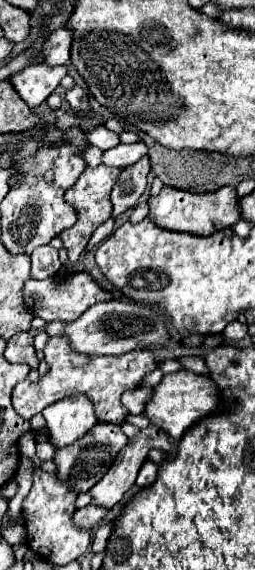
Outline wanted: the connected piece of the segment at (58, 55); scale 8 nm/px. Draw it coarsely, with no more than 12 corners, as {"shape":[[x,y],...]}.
{"shape":[[71,28],[55,30],[43,46],[45,62],[67,64],[73,42]]}

